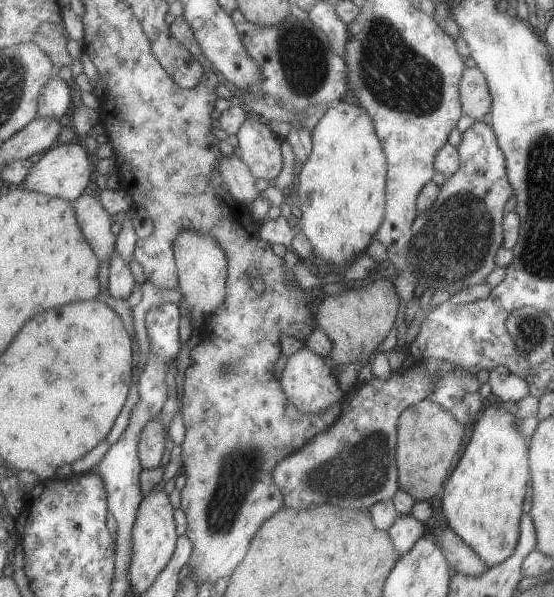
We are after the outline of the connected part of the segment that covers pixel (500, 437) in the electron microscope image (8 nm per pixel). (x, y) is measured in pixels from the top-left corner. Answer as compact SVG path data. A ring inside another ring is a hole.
M486 403L480 418L472 427L473 433L463 457L452 475L446 481L441 501L441 509L449 527L467 544L488 566L503 563L515 553L520 536L520 519L523 515L523 501L527 495L531 479L530 461L528 458L529 441L516 429L514 423L519 420L504 407Z

